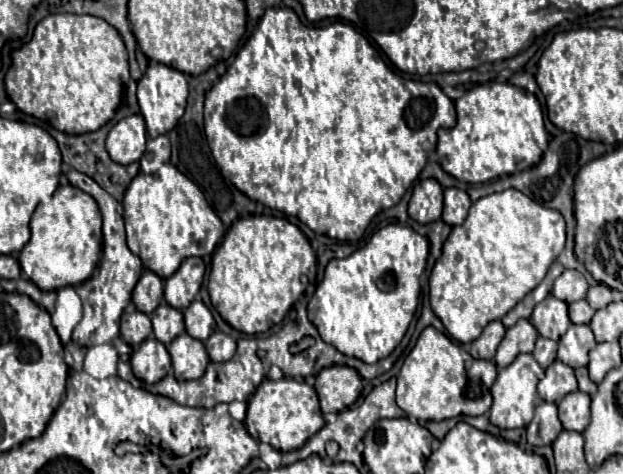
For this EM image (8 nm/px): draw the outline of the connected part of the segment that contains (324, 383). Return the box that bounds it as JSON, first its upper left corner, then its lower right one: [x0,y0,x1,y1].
[315,365,363,413]

